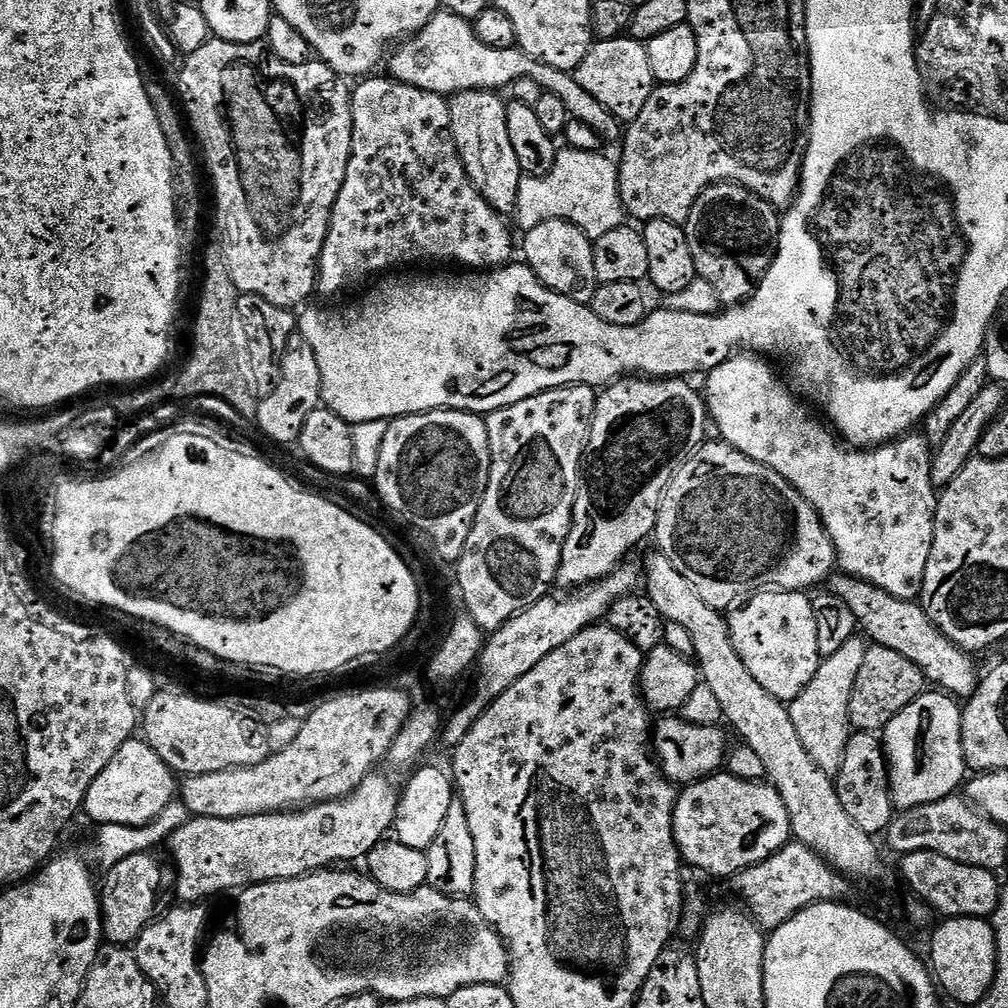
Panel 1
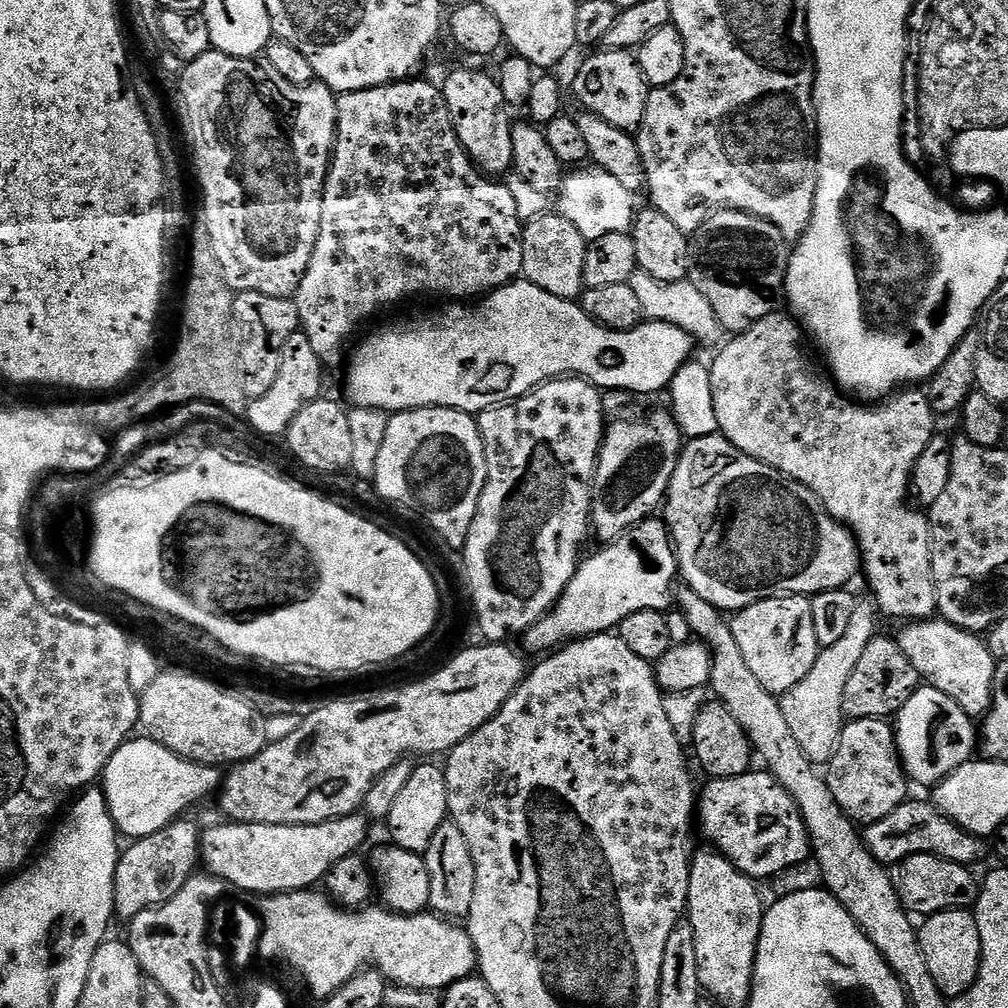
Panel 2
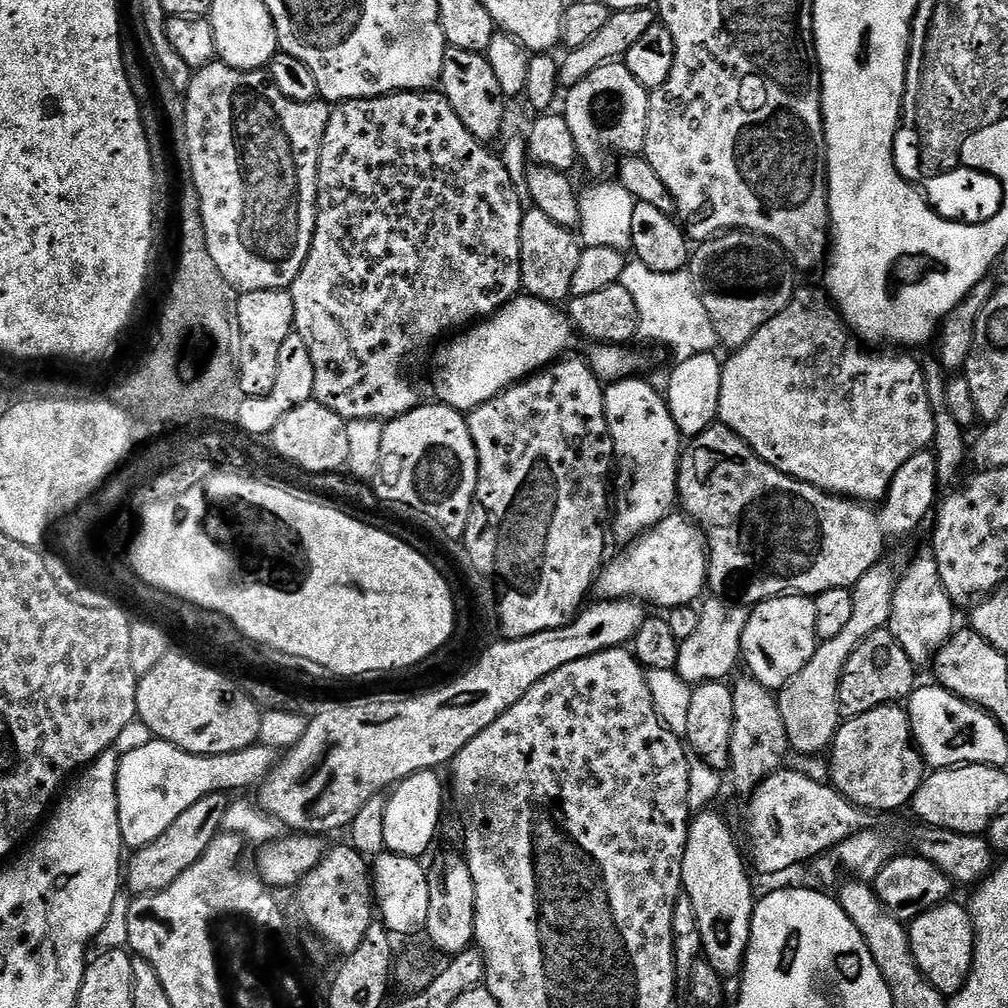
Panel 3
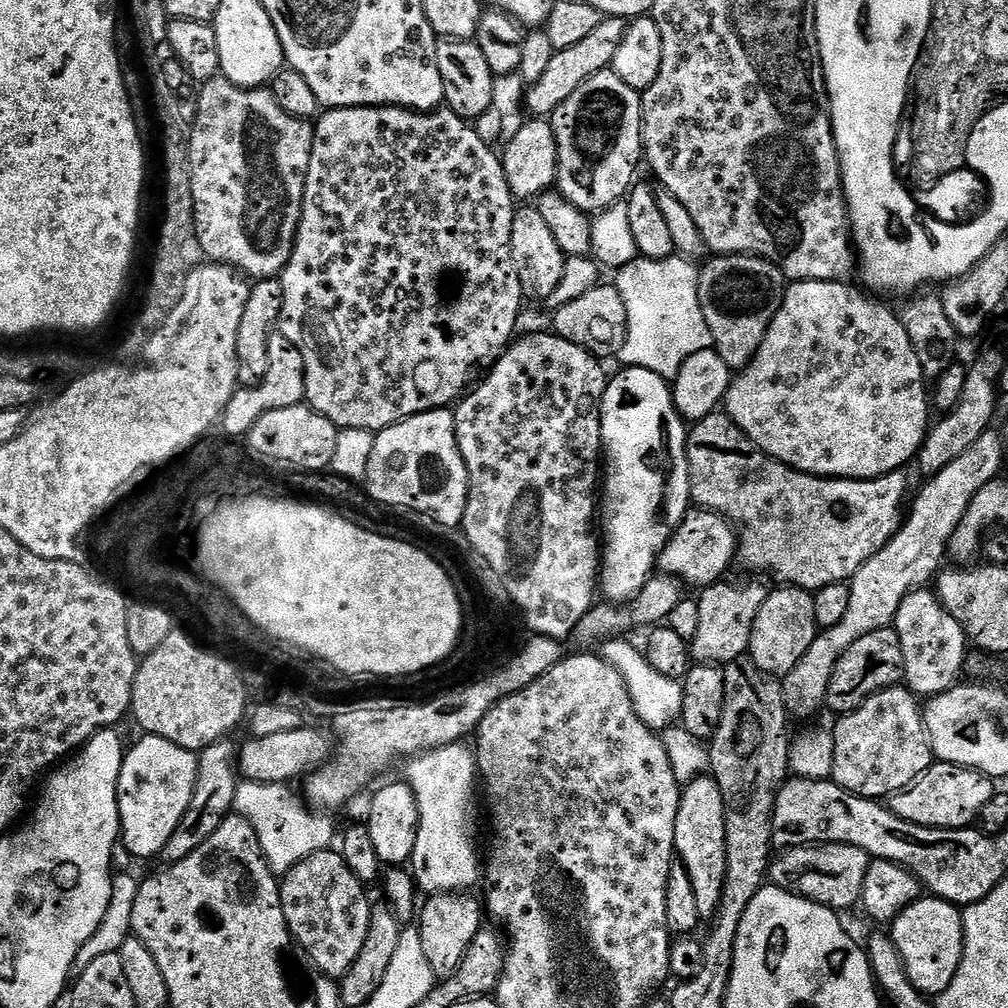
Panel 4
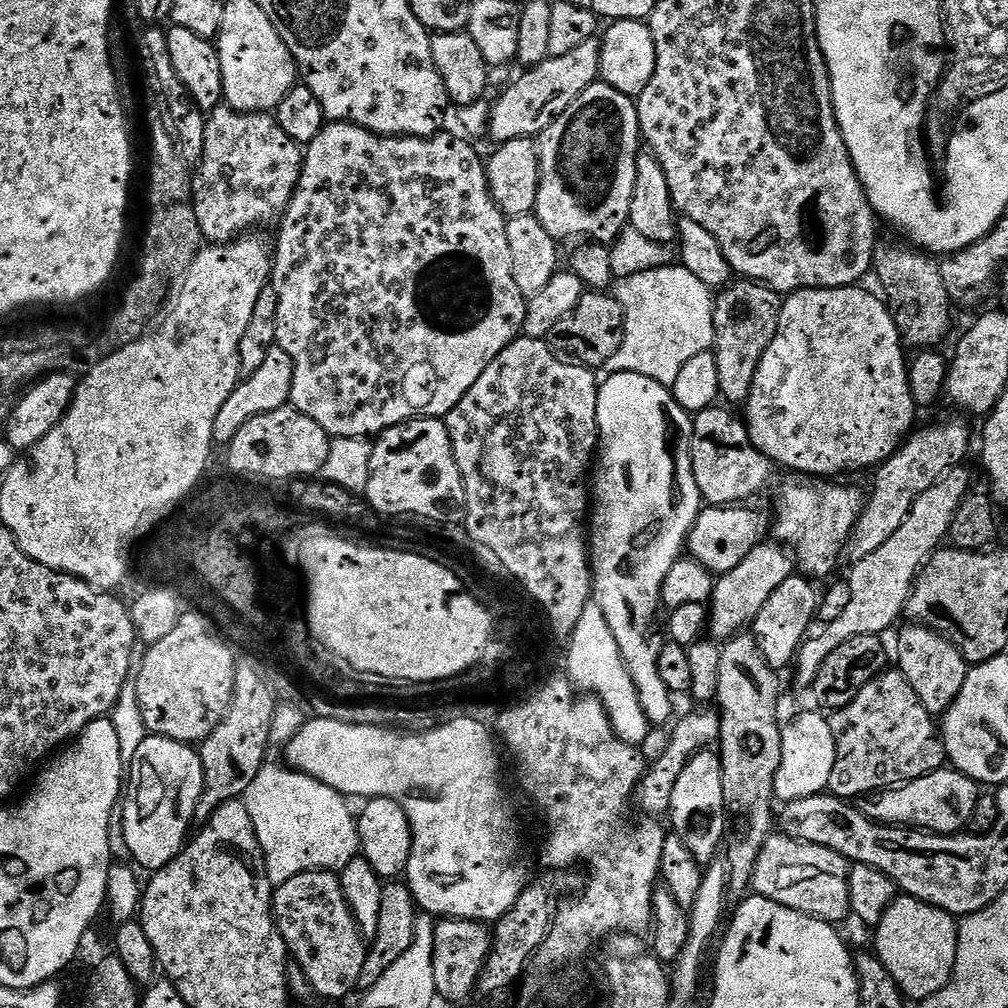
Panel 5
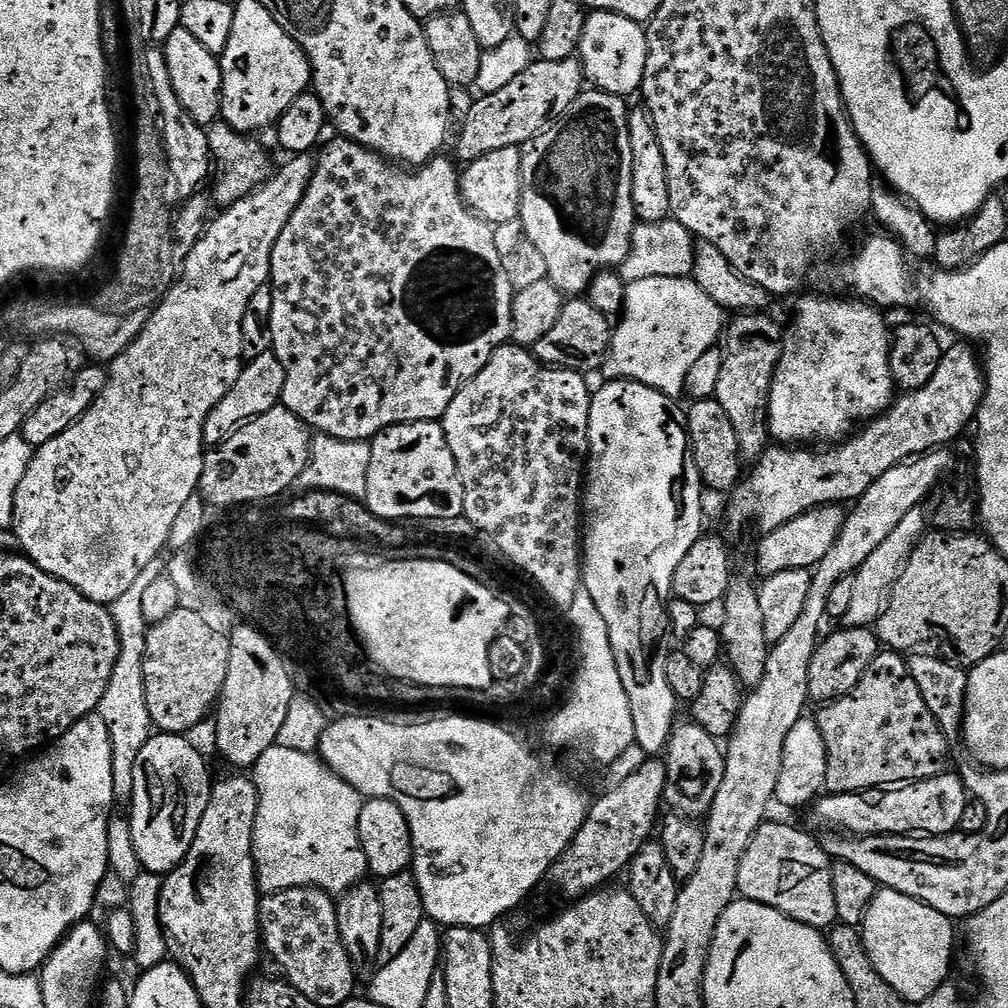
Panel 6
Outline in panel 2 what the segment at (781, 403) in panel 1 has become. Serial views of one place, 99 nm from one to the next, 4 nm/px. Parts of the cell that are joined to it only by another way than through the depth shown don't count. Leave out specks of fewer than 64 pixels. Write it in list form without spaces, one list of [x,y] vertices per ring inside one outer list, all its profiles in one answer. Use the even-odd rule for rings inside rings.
[[[780,310],[771,312],[766,318],[754,322],[754,326],[750,326],[745,332],[735,333],[731,338],[725,339],[719,345],[718,351],[720,353],[713,360],[710,360],[710,386],[714,390],[714,414],[719,435],[725,436],[734,446],[738,446],[738,450],[742,450],[742,454],[746,454],[750,458],[778,470],[783,476],[789,476],[790,479],[806,486],[820,499],[822,506],[836,519],[836,523],[843,524],[856,537],[856,546],[860,550],[862,576],[868,579],[868,584],[872,587],[873,594],[876,595],[874,603],[883,615],[885,612],[890,619],[900,620],[899,622],[933,619],[937,615],[937,611],[936,591],[932,577],[932,522],[919,507],[913,506],[911,508],[908,505],[908,496],[910,497],[912,471],[918,458],[922,458],[922,454],[928,448],[929,442],[937,431],[938,417],[932,411],[927,395],[920,390],[900,390],[887,402],[876,402],[871,406],[865,406],[860,402],[851,404],[848,401],[851,399],[827,375],[824,377],[816,373],[811,358],[800,349],[800,343],[806,340],[801,325],[795,319],[792,319],[793,321],[787,320],[782,312]]]

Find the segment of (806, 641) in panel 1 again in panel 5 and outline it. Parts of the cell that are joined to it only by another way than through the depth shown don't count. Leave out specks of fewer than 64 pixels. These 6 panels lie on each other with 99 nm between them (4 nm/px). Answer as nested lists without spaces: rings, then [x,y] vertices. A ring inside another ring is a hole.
[[[793,574],[766,598],[766,606],[756,616],[754,621],[754,635],[766,662],[771,668],[783,670],[784,667],[791,665],[795,661],[800,645],[804,643],[809,635],[812,620],[817,619],[820,607],[820,596],[818,588],[811,584],[813,581],[804,574]]]

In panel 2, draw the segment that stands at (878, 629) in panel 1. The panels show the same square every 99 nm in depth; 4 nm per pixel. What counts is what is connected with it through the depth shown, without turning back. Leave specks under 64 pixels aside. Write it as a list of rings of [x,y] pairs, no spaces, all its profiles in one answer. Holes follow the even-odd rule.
[[[943,618],[930,620],[913,620],[905,623],[898,635],[902,654],[910,658],[910,666],[919,674],[927,687],[954,698],[966,715],[983,718],[992,707],[992,687],[996,677],[995,656],[987,643],[977,633],[967,632]]]

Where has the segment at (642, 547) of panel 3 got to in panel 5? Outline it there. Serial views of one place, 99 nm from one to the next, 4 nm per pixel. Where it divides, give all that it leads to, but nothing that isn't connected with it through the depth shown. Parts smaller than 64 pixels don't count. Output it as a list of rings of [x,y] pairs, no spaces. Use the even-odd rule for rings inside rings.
[[[752,506],[701,507],[686,541],[687,555],[713,574],[734,570],[734,566],[738,566],[738,562],[742,562],[750,550],[765,543],[770,532],[769,517],[764,517],[756,508],[748,507]]]

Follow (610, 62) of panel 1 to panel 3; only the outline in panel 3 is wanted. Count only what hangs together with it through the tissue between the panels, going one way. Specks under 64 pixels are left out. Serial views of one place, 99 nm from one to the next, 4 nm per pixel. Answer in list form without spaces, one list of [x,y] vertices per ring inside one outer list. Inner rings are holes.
[[[613,62],[611,64],[603,64],[598,66],[598,70],[594,70],[594,74],[586,74],[586,78],[582,78],[582,82],[578,82],[574,87],[567,89],[566,95],[568,97],[564,100],[564,109],[562,115],[568,133],[574,138],[574,146],[576,147],[576,155],[592,172],[600,172],[604,168],[604,159],[607,158],[611,152],[620,152],[619,154],[640,154],[643,153],[644,143],[646,142],[646,126],[648,125],[648,93],[649,89],[642,86],[642,82],[638,82],[638,78],[634,78],[634,74],[630,74],[628,65],[623,62]]]

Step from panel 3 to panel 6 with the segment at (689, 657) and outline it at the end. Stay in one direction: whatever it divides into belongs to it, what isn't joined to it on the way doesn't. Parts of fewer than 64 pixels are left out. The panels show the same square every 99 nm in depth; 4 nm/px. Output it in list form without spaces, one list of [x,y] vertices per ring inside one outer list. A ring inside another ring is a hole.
[[[821,506],[810,512],[803,512],[798,518],[778,526],[778,530],[763,533],[764,541],[761,542],[760,550],[756,554],[756,564],[761,572],[759,575],[771,578],[786,570],[815,569],[816,565],[822,562],[822,558],[826,558],[826,550],[834,546],[844,526],[845,517],[846,512],[843,507]]]

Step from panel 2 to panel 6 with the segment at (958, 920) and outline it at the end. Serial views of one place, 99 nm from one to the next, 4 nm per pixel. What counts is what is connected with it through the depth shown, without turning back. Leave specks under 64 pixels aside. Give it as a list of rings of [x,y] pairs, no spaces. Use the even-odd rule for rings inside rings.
[[[889,888],[877,891],[862,925],[866,954],[870,954],[874,970],[912,1006],[930,998],[949,979],[952,947],[956,944],[956,932],[952,928],[955,928],[953,921],[938,914],[938,910]]]

